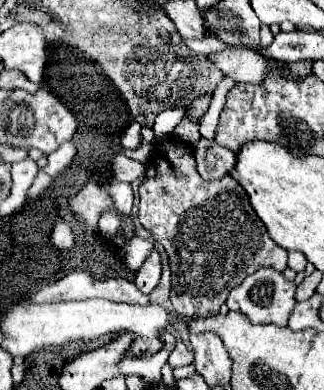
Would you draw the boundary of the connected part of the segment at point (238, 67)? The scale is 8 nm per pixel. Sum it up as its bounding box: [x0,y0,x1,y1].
[207,48,271,84]

